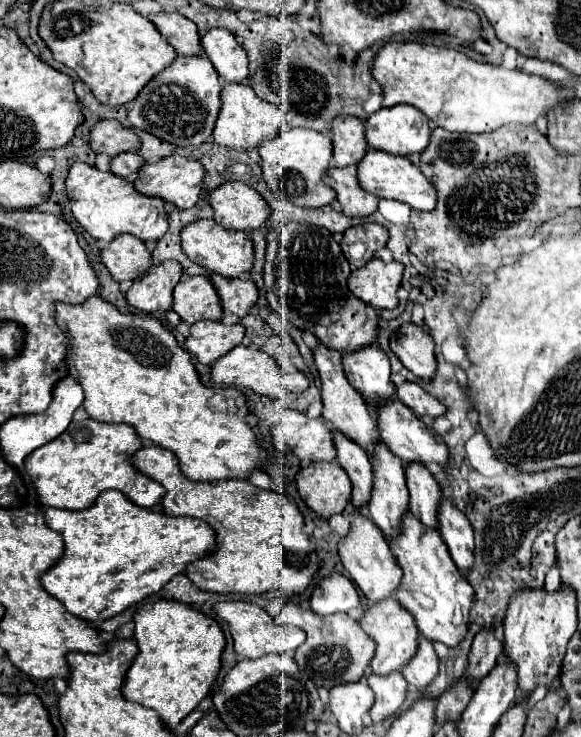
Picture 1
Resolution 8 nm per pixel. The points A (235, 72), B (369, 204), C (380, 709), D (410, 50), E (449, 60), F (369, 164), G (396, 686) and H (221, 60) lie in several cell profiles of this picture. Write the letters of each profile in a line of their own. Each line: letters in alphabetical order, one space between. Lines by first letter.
A H
B
C G
D E
F

